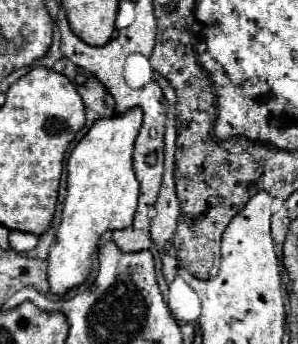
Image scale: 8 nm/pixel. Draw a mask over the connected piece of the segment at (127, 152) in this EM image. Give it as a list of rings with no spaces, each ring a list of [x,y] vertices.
[[[138,107],[124,115],[100,119],[84,135],[68,157],[68,193],[64,201],[62,221],[56,241],[48,253],[48,285],[50,293],[64,295],[68,289],[86,281],[92,269],[98,241],[106,231],[126,229],[132,225],[138,205],[138,181],[132,169],[132,151],[142,127],[142,111]]]

